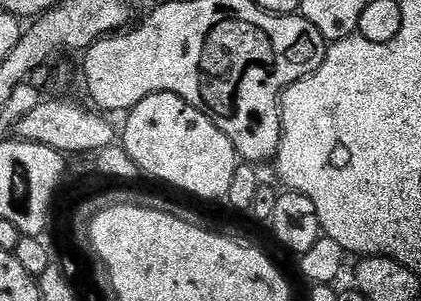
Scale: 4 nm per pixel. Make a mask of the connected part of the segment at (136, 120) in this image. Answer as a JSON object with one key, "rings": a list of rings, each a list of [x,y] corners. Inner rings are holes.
{"rings":[[[153,93],[140,103],[136,103],[134,109],[125,114],[126,126],[120,129],[120,145],[126,149],[128,155],[139,165],[141,172],[147,177],[155,177],[174,189],[183,189],[194,197],[222,197],[229,194],[232,187],[232,175],[240,164],[238,153],[232,147],[228,135],[208,119],[192,103],[180,99],[171,93]]]}

